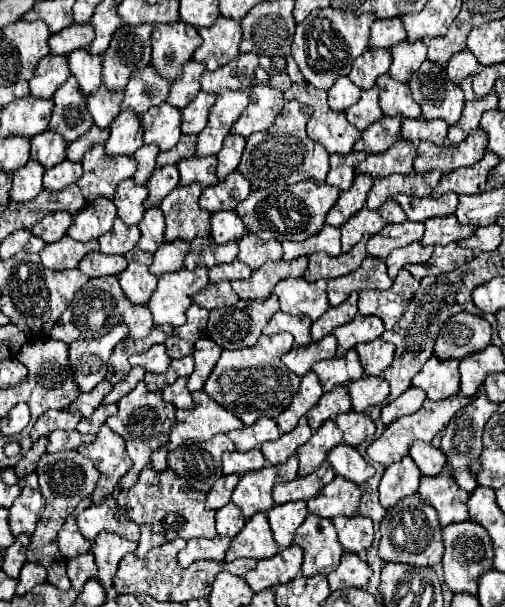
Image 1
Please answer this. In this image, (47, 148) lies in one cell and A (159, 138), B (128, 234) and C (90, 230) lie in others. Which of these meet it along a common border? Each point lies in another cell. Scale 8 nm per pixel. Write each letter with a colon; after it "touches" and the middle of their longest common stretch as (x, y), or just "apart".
A: apart
B: apart
C: apart

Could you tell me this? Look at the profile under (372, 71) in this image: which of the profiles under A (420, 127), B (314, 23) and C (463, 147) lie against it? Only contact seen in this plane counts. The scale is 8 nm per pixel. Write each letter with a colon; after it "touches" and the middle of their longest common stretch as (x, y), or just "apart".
A: apart
B: touches (355, 59)
C: apart

